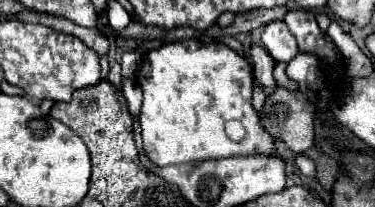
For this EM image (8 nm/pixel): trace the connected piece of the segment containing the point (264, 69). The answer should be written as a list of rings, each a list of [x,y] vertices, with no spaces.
[[[259,44],[251,46],[251,62],[253,62],[253,70],[257,80],[265,86],[267,94],[273,92],[275,88],[275,80],[273,80],[273,58],[267,54],[267,50]]]

